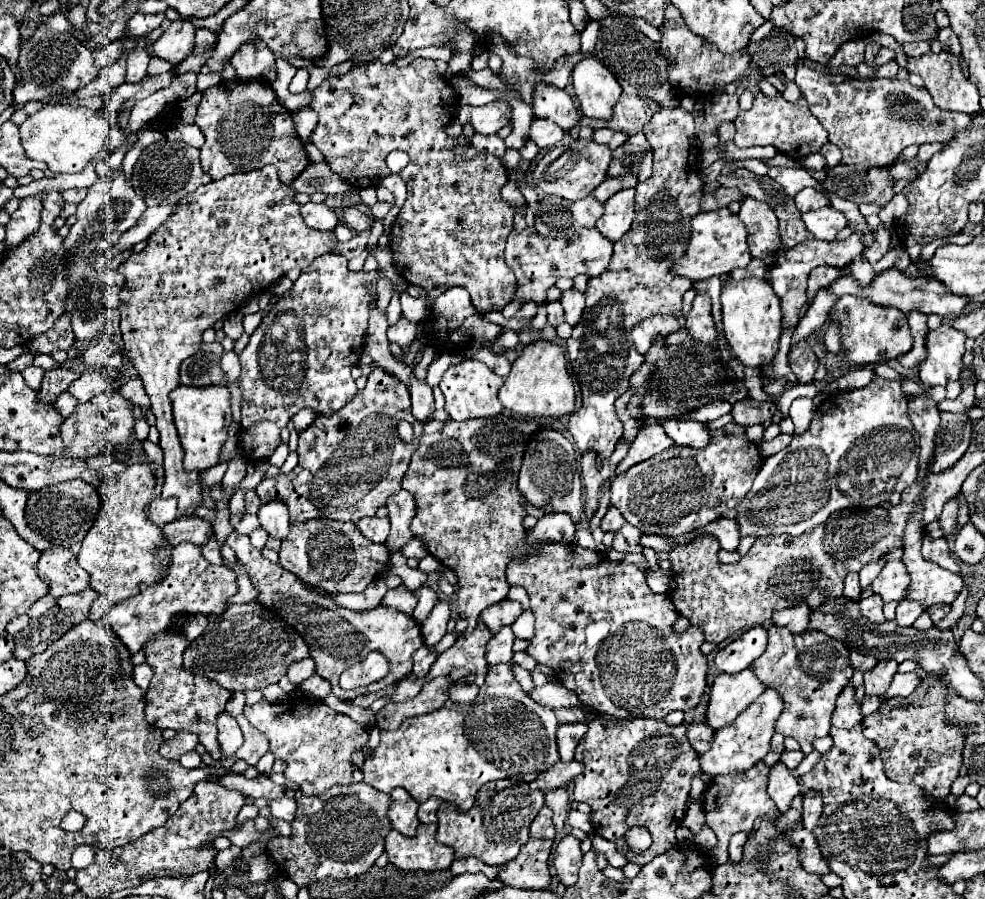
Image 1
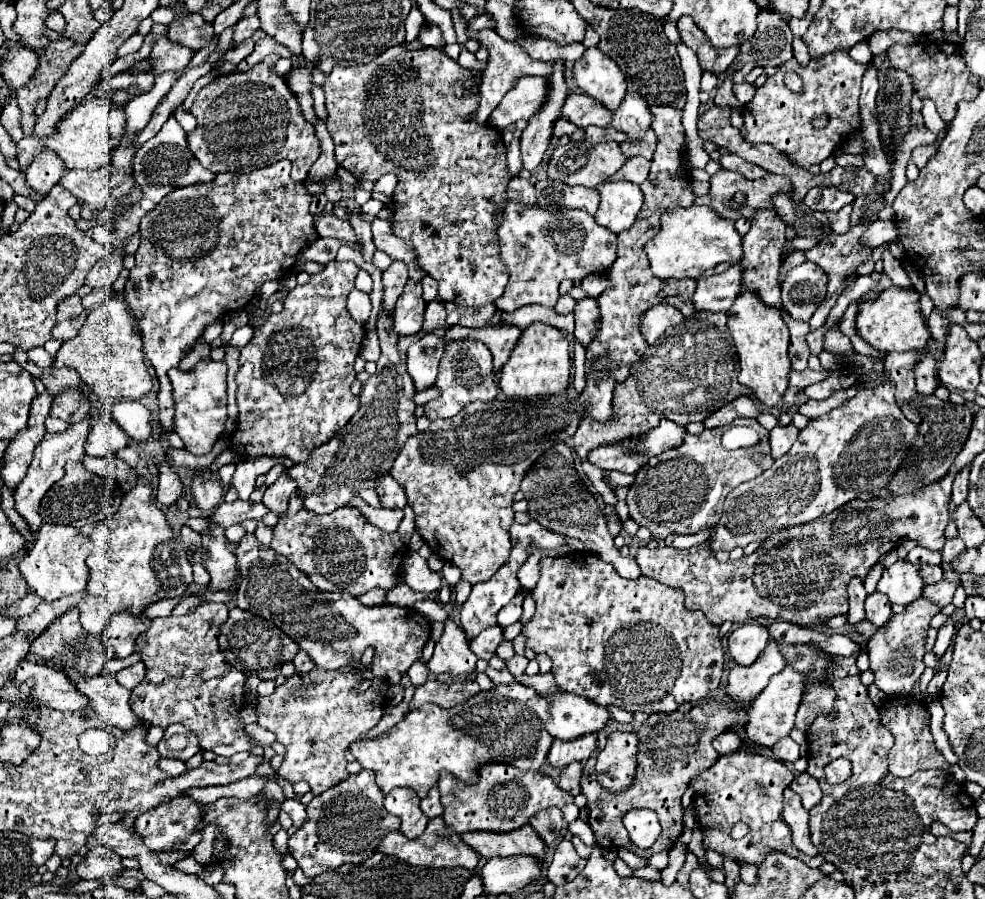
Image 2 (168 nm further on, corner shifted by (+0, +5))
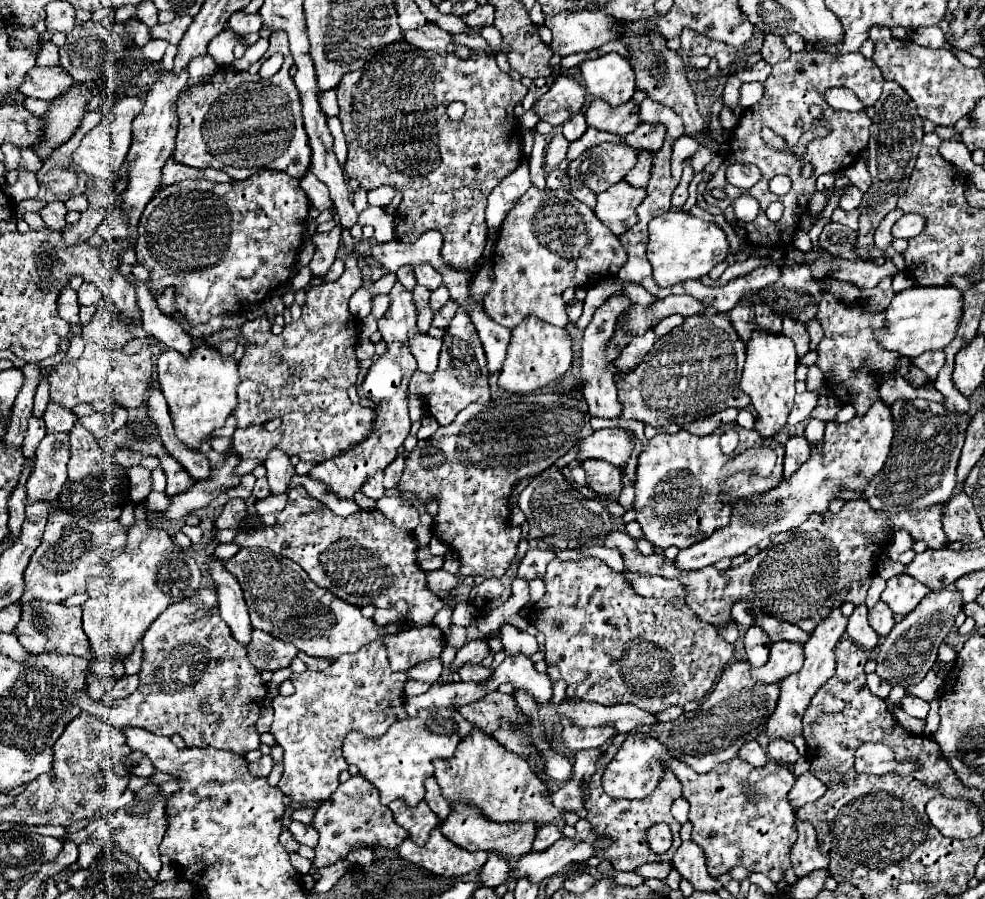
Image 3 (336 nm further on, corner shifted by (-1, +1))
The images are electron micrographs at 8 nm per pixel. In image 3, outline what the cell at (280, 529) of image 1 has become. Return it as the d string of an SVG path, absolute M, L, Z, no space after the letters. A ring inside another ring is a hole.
M272 450L270 456L264 462L270 482L270 492L272 494L286 494L288 492L288 480L294 476L294 466L290 462L290 456L282 450Z

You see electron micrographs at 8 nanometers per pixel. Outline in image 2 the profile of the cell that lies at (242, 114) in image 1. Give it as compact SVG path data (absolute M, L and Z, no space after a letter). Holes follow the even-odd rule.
M267 56L263 62L253 66L247 72L231 72L227 76L217 76L211 84L207 84L195 98L191 114L197 118L195 132L187 134L187 142L195 158L203 164L203 168L219 174L219 172L249 172L255 168L265 168L277 160L291 160L293 170L291 178L295 182L305 182L311 164L319 156L319 140L315 138L313 126L305 122L301 106L295 94L289 90L285 78L273 72L273 62L277 56Z

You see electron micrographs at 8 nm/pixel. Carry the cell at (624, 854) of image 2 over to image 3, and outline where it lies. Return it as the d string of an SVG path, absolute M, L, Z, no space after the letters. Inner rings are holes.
M648 862L648 864L642 864L636 874L640 874L642 878L660 878L664 880L672 870L672 864L670 862Z

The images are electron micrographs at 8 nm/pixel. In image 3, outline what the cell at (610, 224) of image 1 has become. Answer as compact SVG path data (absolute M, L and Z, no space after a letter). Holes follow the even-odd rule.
M622 180L610 190L598 194L594 212L602 224L606 224L616 236L620 236L638 222L636 208L644 198L646 188L634 188Z

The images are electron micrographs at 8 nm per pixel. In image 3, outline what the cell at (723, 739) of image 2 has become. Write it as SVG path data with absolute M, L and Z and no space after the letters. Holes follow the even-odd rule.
M752 740L752 742L746 742L746 746L742 748L742 752L738 754L740 758L744 758L744 760L748 760L752 766L764 766L764 764L768 764L768 754L764 752L764 748L756 742L756 740Z

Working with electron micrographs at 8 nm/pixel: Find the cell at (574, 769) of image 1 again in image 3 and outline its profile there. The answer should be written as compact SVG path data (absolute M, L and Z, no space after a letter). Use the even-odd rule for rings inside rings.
M560 718L560 726L562 726L560 736L564 740L564 746L572 752L580 752L586 748L602 748L616 734L616 728L612 724L582 728L576 726L570 718Z

